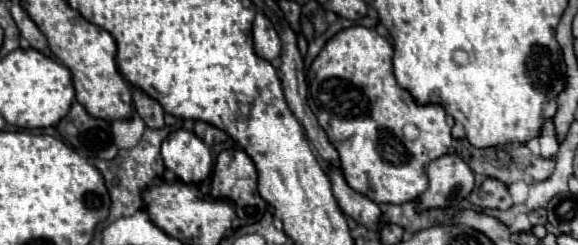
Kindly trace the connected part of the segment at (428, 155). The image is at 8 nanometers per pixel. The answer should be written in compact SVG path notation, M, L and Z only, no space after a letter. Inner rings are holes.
M350 27L336 33L320 51L320 55L312 63L312 81L310 81L310 97L308 105L316 113L318 123L328 133L330 143L338 149L340 167L346 183L366 195L370 201L382 203L406 203L414 201L428 187L426 167L430 161L448 153L452 145L450 127L446 123L446 111L442 105L416 105L408 91L398 87L392 73L392 45L386 37L380 37L374 29L366 27ZM406 123L414 123L420 131L416 141L406 141L402 135L402 127Z

